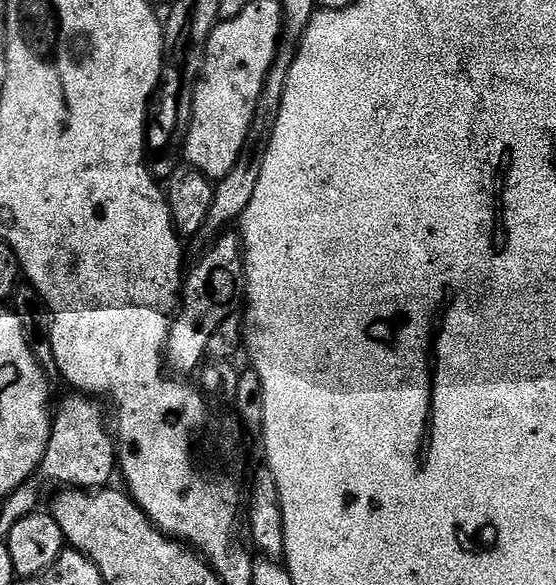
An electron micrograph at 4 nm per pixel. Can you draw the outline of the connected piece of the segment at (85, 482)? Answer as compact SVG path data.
M68 395L72 396L66 397L52 416L52 433L38 469L39 479L61 484L64 490L103 490L113 483L112 475L118 472L118 449L109 421L104 421L105 405L91 396Z

